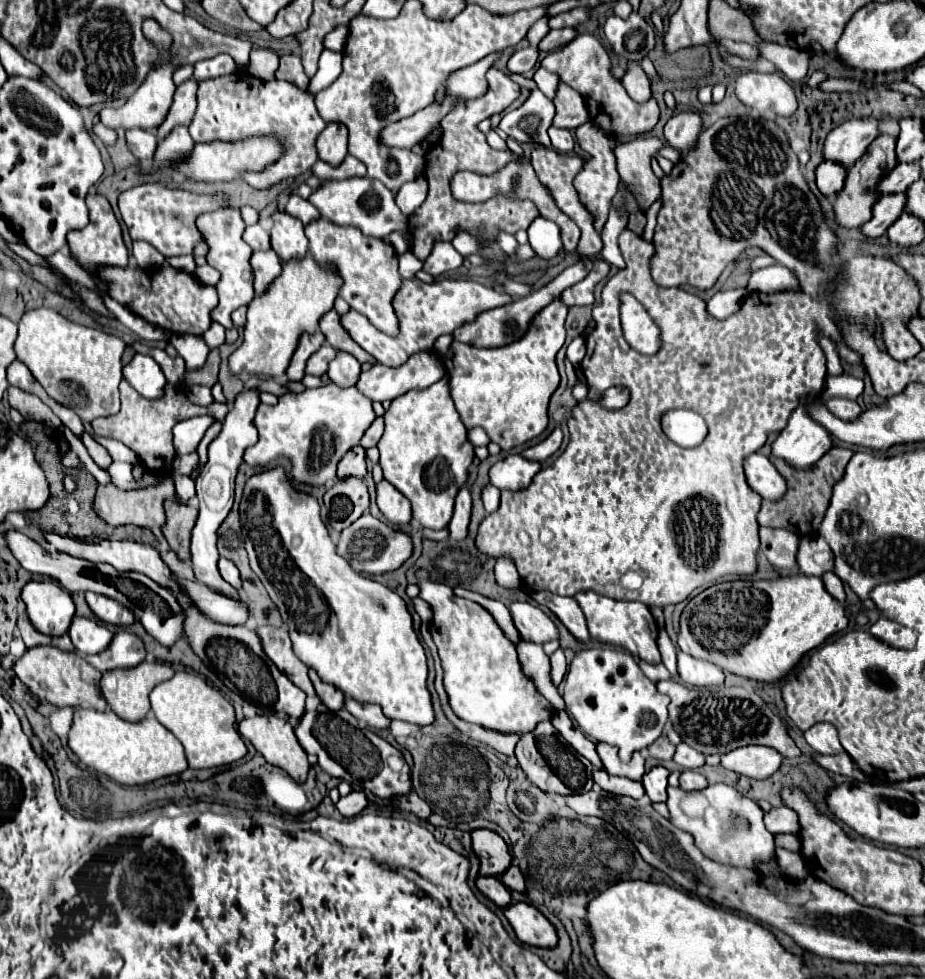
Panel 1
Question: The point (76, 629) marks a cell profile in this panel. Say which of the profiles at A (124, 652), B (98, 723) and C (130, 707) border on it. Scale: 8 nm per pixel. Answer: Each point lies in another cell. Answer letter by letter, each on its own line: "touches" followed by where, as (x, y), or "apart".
A: touches (105, 647)
B: apart
C: apart

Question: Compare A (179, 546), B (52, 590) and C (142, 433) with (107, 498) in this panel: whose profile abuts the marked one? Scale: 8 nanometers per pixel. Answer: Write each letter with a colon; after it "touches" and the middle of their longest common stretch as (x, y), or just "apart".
A: touches (165, 511)
B: apart
C: touches (152, 472)

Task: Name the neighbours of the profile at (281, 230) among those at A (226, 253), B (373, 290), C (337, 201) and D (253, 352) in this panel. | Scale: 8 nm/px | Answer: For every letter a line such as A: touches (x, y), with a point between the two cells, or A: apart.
A: apart
B: touches (307, 239)
C: apart
D: touches (295, 258)

